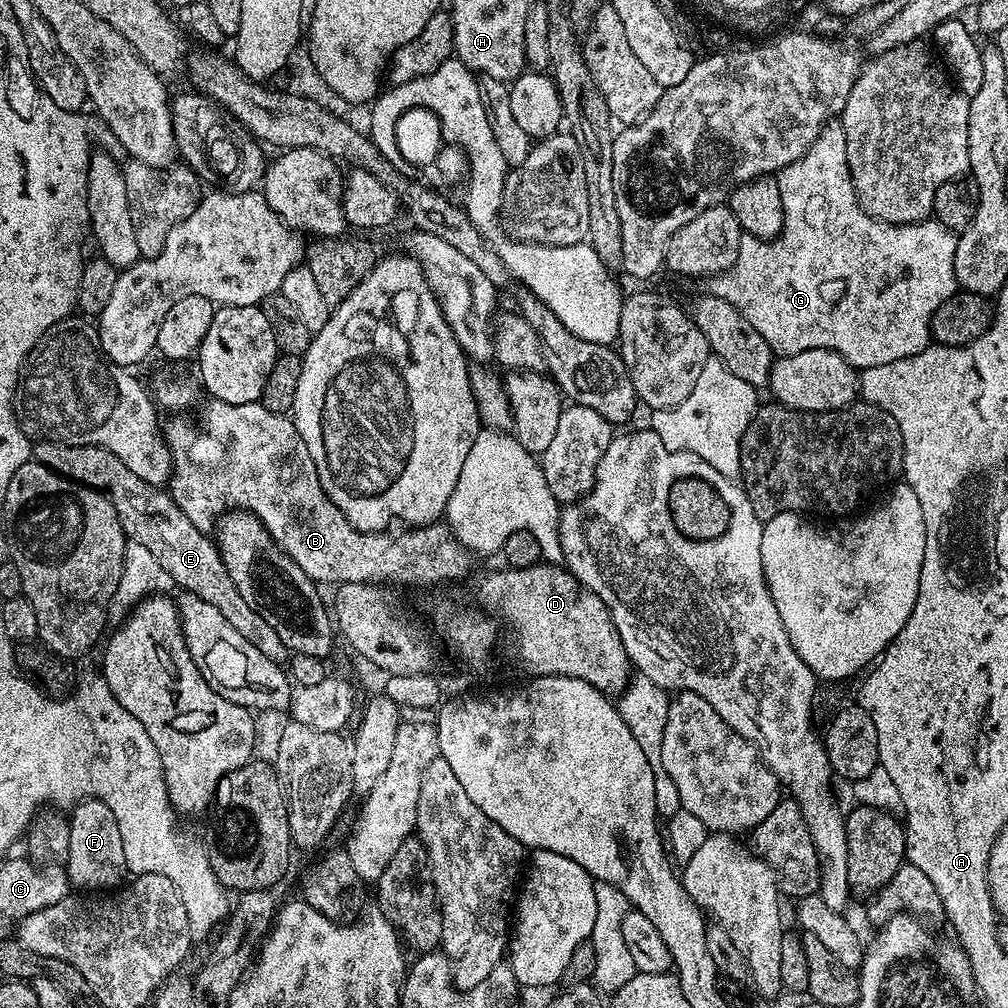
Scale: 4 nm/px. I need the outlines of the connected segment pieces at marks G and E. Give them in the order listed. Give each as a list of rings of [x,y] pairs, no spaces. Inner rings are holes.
[[[839,119],[828,121],[824,128],[814,138],[810,150],[798,158],[798,162],[790,162],[776,176],[778,194],[782,194],[782,210],[784,211],[784,229],[772,240],[760,240],[756,236],[741,235],[738,246],[738,258],[734,266],[727,268],[720,275],[711,277],[711,295],[726,298],[742,315],[762,338],[771,346],[773,353],[793,356],[802,350],[818,350],[830,348],[837,352],[846,362],[857,370],[870,366],[886,366],[890,362],[898,362],[898,358],[910,358],[914,354],[922,354],[922,350],[930,347],[932,340],[932,315],[946,298],[950,298],[958,290],[956,275],[954,274],[954,254],[956,253],[957,233],[942,226],[935,218],[920,220],[916,224],[888,224],[885,220],[875,220],[858,202],[854,182],[850,174],[850,166],[846,158],[846,130]]]
[[[38,440],[31,445],[30,452],[36,461],[45,464],[59,476],[71,477],[80,484],[95,488],[97,492],[103,492],[122,522],[125,537],[147,546],[150,554],[154,554],[154,558],[162,562],[162,567],[166,574],[170,574],[177,589],[198,594],[198,598],[210,602],[210,606],[215,606],[226,618],[226,622],[230,622],[230,626],[234,626],[234,630],[244,635],[256,649],[262,650],[266,658],[278,665],[287,661],[290,653],[280,632],[270,626],[270,622],[266,622],[266,618],[262,618],[258,610],[251,608],[246,598],[242,598],[242,594],[238,594],[238,586],[234,586],[234,581],[226,571],[220,552],[216,549],[215,539],[209,533],[198,530],[198,526],[194,526],[194,522],[190,522],[190,518],[186,518],[186,514],[178,510],[167,491],[161,490],[155,484],[142,482],[142,478],[130,471],[130,466],[126,466],[122,458],[114,458],[110,450],[97,444],[66,446],[49,440]]]

